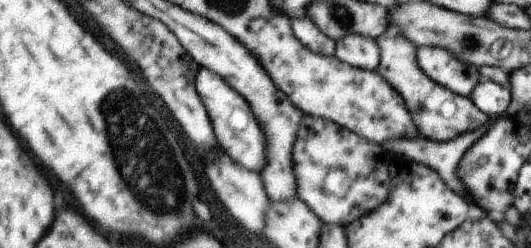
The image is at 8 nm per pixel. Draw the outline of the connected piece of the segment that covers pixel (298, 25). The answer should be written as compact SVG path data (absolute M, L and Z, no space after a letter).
M303 16L303 18L291 18L290 25L293 28L294 36L310 52L319 54L319 56L334 56L334 41L322 34L309 18L306 18L306 16Z

